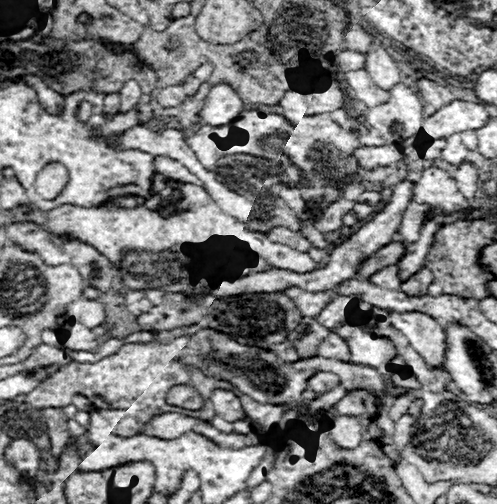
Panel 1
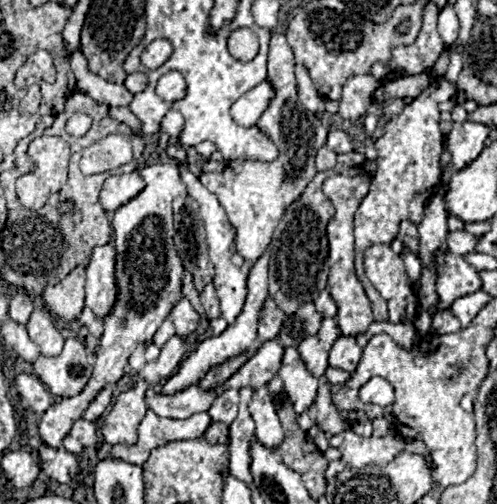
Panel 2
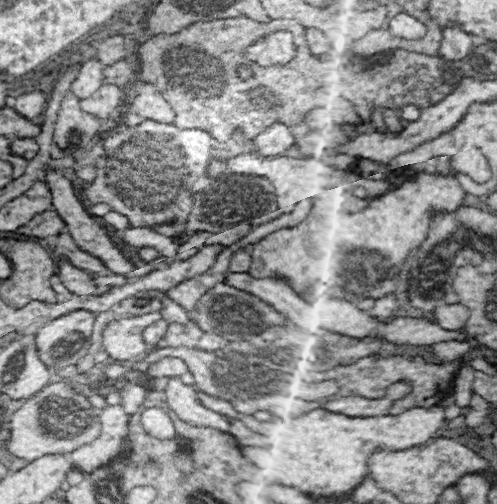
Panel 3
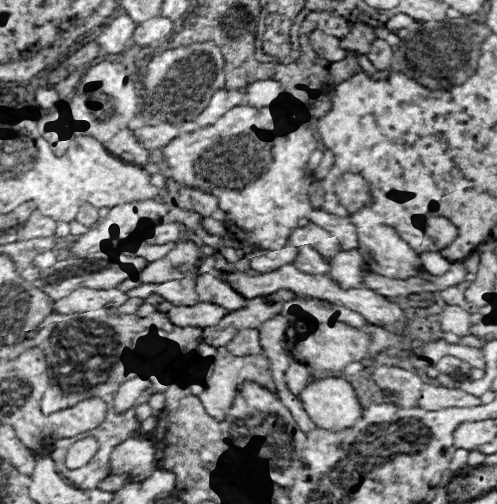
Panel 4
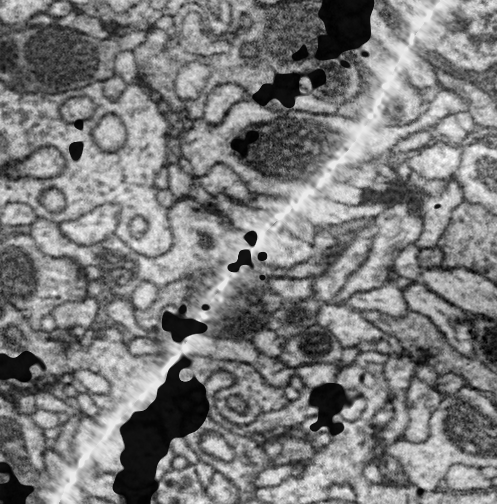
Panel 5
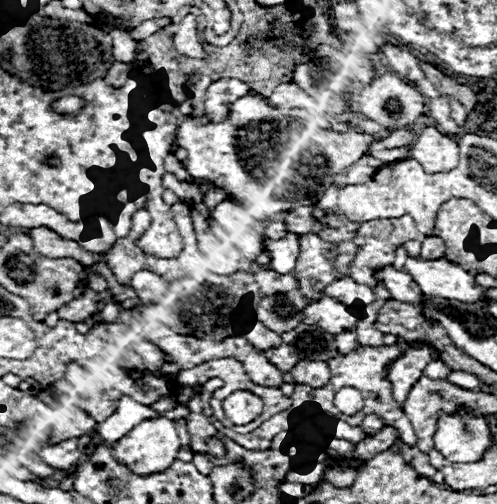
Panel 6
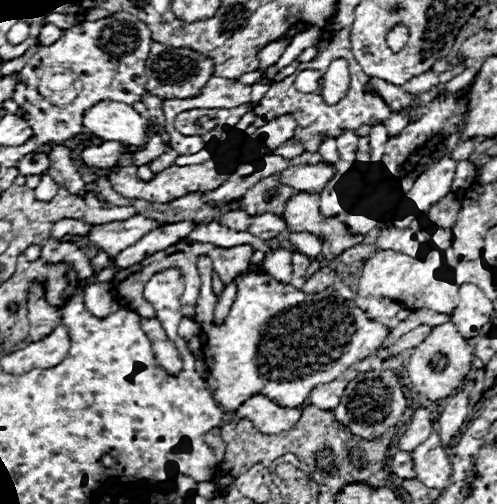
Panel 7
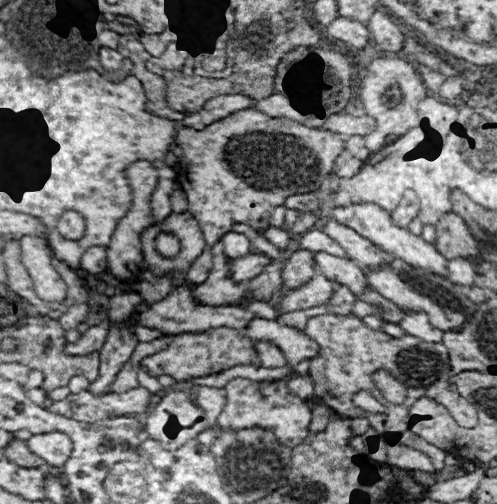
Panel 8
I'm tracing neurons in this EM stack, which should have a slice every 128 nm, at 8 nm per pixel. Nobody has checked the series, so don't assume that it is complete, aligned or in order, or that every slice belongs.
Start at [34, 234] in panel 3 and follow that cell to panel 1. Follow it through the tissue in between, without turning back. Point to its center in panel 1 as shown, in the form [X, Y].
[414, 216]

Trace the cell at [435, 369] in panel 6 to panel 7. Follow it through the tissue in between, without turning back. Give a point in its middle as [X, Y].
[421, 82]

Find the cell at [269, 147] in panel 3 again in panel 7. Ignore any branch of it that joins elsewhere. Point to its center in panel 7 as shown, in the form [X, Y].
[269, 418]

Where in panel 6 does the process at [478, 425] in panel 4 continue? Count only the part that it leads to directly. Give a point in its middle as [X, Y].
[62, 457]

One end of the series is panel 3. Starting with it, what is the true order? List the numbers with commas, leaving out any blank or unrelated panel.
3, 1, 2, 5, 6, 7, 8, 4

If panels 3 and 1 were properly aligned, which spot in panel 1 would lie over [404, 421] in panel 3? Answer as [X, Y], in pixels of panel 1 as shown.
[115, 449]

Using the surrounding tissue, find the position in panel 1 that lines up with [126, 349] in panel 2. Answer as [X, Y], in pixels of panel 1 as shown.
[361, 166]

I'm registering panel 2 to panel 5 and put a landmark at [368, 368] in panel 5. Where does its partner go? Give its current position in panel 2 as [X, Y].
[328, 399]

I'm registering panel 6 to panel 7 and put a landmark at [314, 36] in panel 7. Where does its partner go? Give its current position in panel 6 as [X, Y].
[370, 440]

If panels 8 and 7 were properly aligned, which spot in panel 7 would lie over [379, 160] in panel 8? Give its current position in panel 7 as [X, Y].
[405, 302]

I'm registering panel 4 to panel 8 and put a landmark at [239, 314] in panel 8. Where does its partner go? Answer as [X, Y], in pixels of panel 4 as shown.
[263, 302]

